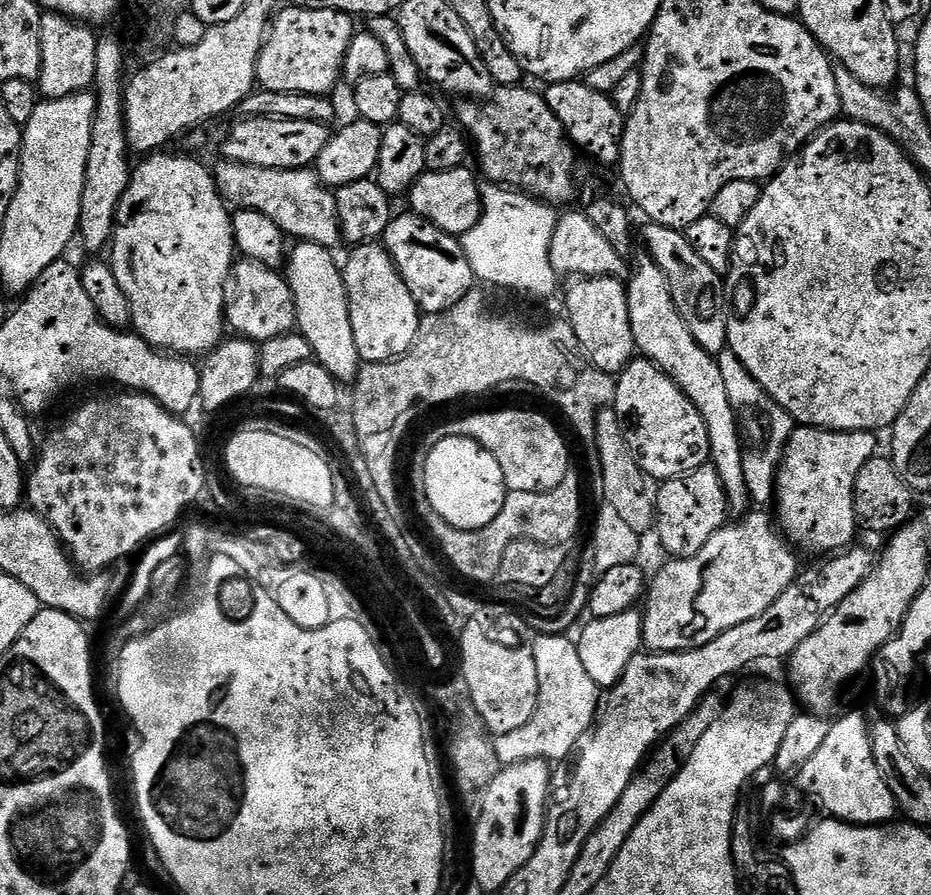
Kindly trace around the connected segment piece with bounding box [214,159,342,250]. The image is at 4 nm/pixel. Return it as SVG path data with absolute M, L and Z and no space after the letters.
M226 159L219 163L214 168L216 189L233 209L266 214L274 226L284 231L285 237L292 239L293 236L296 242L317 244L329 250L341 243L336 193L325 188L315 171L308 168L263 168Z

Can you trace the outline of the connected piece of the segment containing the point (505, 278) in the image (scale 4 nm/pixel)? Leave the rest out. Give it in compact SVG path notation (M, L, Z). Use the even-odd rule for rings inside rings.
M491 182L483 185L480 193L482 214L474 226L462 237L464 253L472 267L472 275L484 284L493 284L496 288L513 288L516 292L525 292L528 296L552 296L556 292L558 275L550 262L550 244L554 236L558 212L551 204L543 200L536 200L533 196L526 196Z

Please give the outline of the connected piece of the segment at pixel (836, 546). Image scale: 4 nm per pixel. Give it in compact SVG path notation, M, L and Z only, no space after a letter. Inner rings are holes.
M793 427L776 470L774 491L775 503L780 503L778 528L793 549L801 553L835 554L855 541L852 539L858 533L858 525L854 514L854 482L858 470L866 466L871 456L877 455L876 438L871 432Z

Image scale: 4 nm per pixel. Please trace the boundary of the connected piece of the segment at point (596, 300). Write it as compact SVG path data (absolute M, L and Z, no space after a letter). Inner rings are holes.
M590 277L576 278L571 281L568 293L564 296L564 304L568 307L566 313L570 321L574 334L580 343L580 349L588 357L588 361L598 370L609 374L619 374L624 371L624 367L634 359L638 349L634 342L634 330L630 326L630 310L628 309L628 290L625 281L615 280L610 277Z

